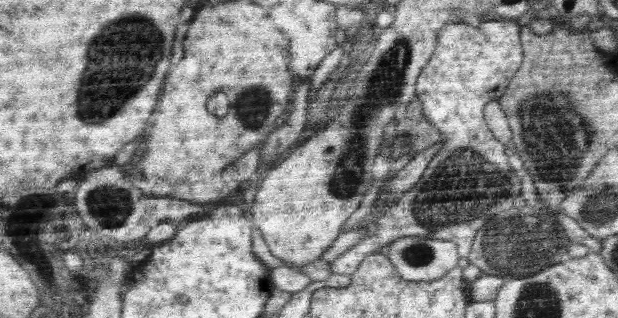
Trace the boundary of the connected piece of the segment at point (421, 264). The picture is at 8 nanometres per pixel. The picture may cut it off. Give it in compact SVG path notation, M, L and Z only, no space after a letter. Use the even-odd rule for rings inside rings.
M409 236L396 239L390 242L382 253L392 261L393 268L397 275L407 281L430 282L445 277L445 274L458 266L461 258L460 249L457 243L449 240L427 239L421 236Z

